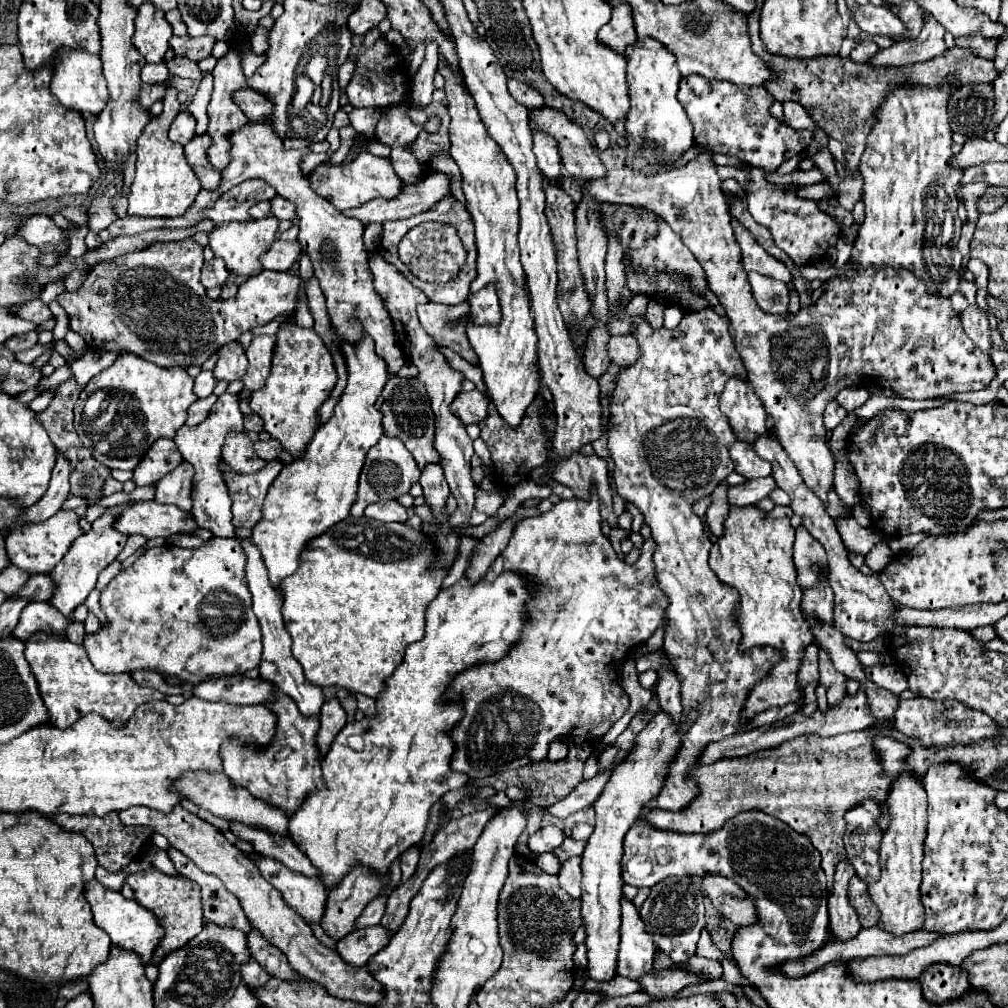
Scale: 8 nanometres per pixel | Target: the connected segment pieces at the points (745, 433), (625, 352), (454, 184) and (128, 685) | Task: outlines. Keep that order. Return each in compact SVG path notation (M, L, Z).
M733 379L729 385L725 385L725 391L721 393L721 411L729 419L737 441L753 443L767 433L767 413L747 381Z
M613 335L607 345L609 357L619 367L631 367L639 359L639 345L637 339L631 335Z
M437 157L437 159L433 161L433 167L435 167L437 171L443 171L443 173L449 177L449 181L451 181L451 194L463 205L466 205L461 187L461 171L457 169L457 163L455 163L451 157Z
M33 633L25 641L25 659L31 667L31 673L37 681L39 695L47 707L49 723L57 729L71 727L79 717L87 713L97 713L107 721L117 717L127 721L135 709L153 699L165 699L163 693L139 687L129 673L101 673L93 667L83 645L71 643L67 637L51 633Z

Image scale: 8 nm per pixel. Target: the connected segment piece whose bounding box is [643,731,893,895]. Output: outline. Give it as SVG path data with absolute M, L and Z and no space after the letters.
M857 731L827 739L797 737L785 745L747 757L721 759L713 765L697 765L693 777L701 791L687 809L681 813L655 809L645 811L643 817L663 831L713 833L741 811L763 811L811 839L821 853L821 865L827 875L827 893L831 895L837 861L847 859L843 844L843 815L865 799L883 805L893 783L893 777L883 775L881 759L873 747L873 737L873 731Z

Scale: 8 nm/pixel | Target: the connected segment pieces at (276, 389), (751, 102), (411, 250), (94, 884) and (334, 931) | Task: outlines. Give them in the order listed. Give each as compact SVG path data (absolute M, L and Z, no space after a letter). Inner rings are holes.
M285 321L277 331L271 375L265 387L253 393L251 409L263 419L263 429L271 435L271 439L277 439L293 455L293 459L301 459L305 455L305 447L321 427L319 409L331 395L335 383L337 373L333 357L317 333L313 329L301 329L293 321Z
M699 75L681 77L679 83L679 103L693 125L695 141L711 147L713 153L739 157L765 171L777 171L783 161L801 153L813 141L813 131L795 131L775 119L769 113L773 101L775 97L767 89L745 89L729 81L707 81Z
M421 223L403 237L399 245L399 257L409 267L409 271L417 275L421 281L445 283L447 279L453 279L457 275L457 269L465 263L465 249L461 245L461 239L457 237L457 231L451 225Z
M91 879L85 883L85 897L91 905L97 927L101 927L103 931L109 933L111 943L121 945L121 949L129 949L129 951L139 953L145 965L151 963L153 949L159 945L159 941L163 937L163 929L161 929L161 923L157 921L157 917L153 917L153 913L149 913L149 909L139 905L137 901L125 899L119 891L105 889L97 879Z
M351 873L345 877L345 885L341 885L341 889L327 895L321 927L331 939L343 939L353 931L355 919L375 897L377 877L373 877L373 873Z

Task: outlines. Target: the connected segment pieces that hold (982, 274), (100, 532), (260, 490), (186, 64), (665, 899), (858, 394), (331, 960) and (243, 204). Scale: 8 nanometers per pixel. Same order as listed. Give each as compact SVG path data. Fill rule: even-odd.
M970 259L967 268L974 274L974 283L978 289L987 288L989 270L985 263L979 259Z
M127 505L111 507L111 509L105 511L105 515L101 515L99 519L95 519L95 521L93 521L93 529L91 529L89 533L77 537L77 539L71 543L69 553L55 565L55 569L53 569L53 573L51 573L51 581L55 583L55 591L53 591L53 597L49 599L49 603L51 603L59 613L63 613L67 619L71 619L75 607L79 607L81 603L85 603L87 595L95 589L95 583L97 583L99 573L101 573L101 571L121 553L121 549L125 547L127 535L117 533L117 531L111 527L123 507L127 507Z
M221 459L219 469L229 489L229 497L233 501L231 505L233 525L235 527L255 527L261 519L261 507L263 507L267 489L275 481L275 477L281 473L283 463L279 459L273 459L257 473L247 473L247 475L237 473L235 475L233 469L229 469L229 465Z
M173 57L171 61L165 61L167 69L175 77L185 77L193 81L201 81L201 73L197 73L197 63L185 59L185 57Z
M663 879L651 887L649 897L639 909L639 915L645 921L645 931L653 937L657 951L667 955L675 965L685 963L695 955L699 933L705 927L705 895L697 885L689 885L689 881L691 879Z
M849 387L837 395L837 403L847 411L861 407L865 401L867 401L867 391L863 387Z
M179 805L171 813L161 813L161 811L145 809L145 807L133 807L133 809L121 811L119 819L125 825L151 827L155 833L165 835L169 839L171 847L175 847L183 855L187 855L205 873L217 875L225 883L229 893L233 893L239 899L251 925L255 929L259 929L261 935L271 945L275 945L287 957L289 965L297 973L301 973L305 979L319 983L333 997L351 999L351 1001L365 1003L365 1005L373 1005L373 1001L381 1001L381 985L377 985L377 981L373 981L373 977L369 977L369 973L365 973L365 967L353 969L353 965L345 965L345 961L339 961L337 951L321 945L319 939L313 935L311 927L303 921L303 917L293 913L293 909L289 909L285 905L281 893L277 893L277 889L273 889L273 885L269 885L261 877L261 873L257 873L257 869L253 869L253 863L247 859L247 855L243 855L235 845L231 845L213 825L209 825L207 821L199 819L197 815L185 811Z
M249 179L221 195L213 207L203 209L203 219L209 219L213 223L229 223L229 221L245 221L249 219L249 209L259 201L269 201L277 195L277 191L261 181L261 179Z

